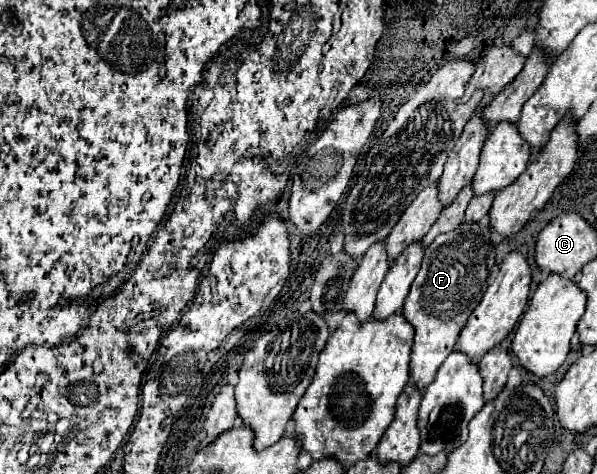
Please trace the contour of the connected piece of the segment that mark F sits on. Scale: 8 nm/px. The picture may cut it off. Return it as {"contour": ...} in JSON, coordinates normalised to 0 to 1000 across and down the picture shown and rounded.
{"contour":[[[817,466],[771,470],[760,487],[734,496],[714,521],[707,568],[700,572],[687,618],[677,635],[673,660],[693,686],[693,728],[687,791],[700,821],[714,821],[734,774],[760,741],[767,707],[784,669],[804,639],[831,576],[831,530],[824,517],[824,479]]]}

